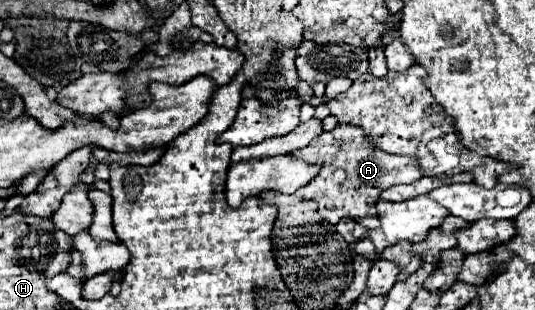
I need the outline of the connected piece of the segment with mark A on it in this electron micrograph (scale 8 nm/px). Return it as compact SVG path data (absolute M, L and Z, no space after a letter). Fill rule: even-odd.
M337 125L333 131L321 133L317 139L311 141L311 145L307 145L305 149L299 149L291 155L297 159L305 159L309 163L321 165L321 173L307 187L299 189L297 195L317 201L321 217L329 223L337 223L339 219L349 215L349 217L357 219L357 223L361 223L363 227L375 229L375 227L379 227L375 205L379 201L381 191L385 191L393 185L399 185L399 183L413 183L423 177L417 159L407 157L407 155L391 155L391 153L385 153L385 151L373 147L373 143L367 141L365 131L361 131L361 127L353 127L353 125ZM337 169L345 171L343 183L333 183L333 179L331 179L333 171L337 171Z

